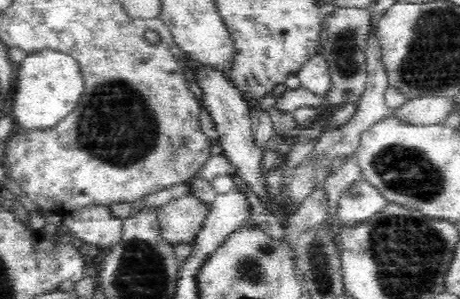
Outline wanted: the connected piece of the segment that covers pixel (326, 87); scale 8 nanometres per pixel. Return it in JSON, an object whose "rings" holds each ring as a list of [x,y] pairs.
{"rings":[[[317,54],[308,60],[298,72],[298,77],[302,87],[311,90],[312,93],[323,99],[327,94],[330,94],[330,68],[321,54]]]}

